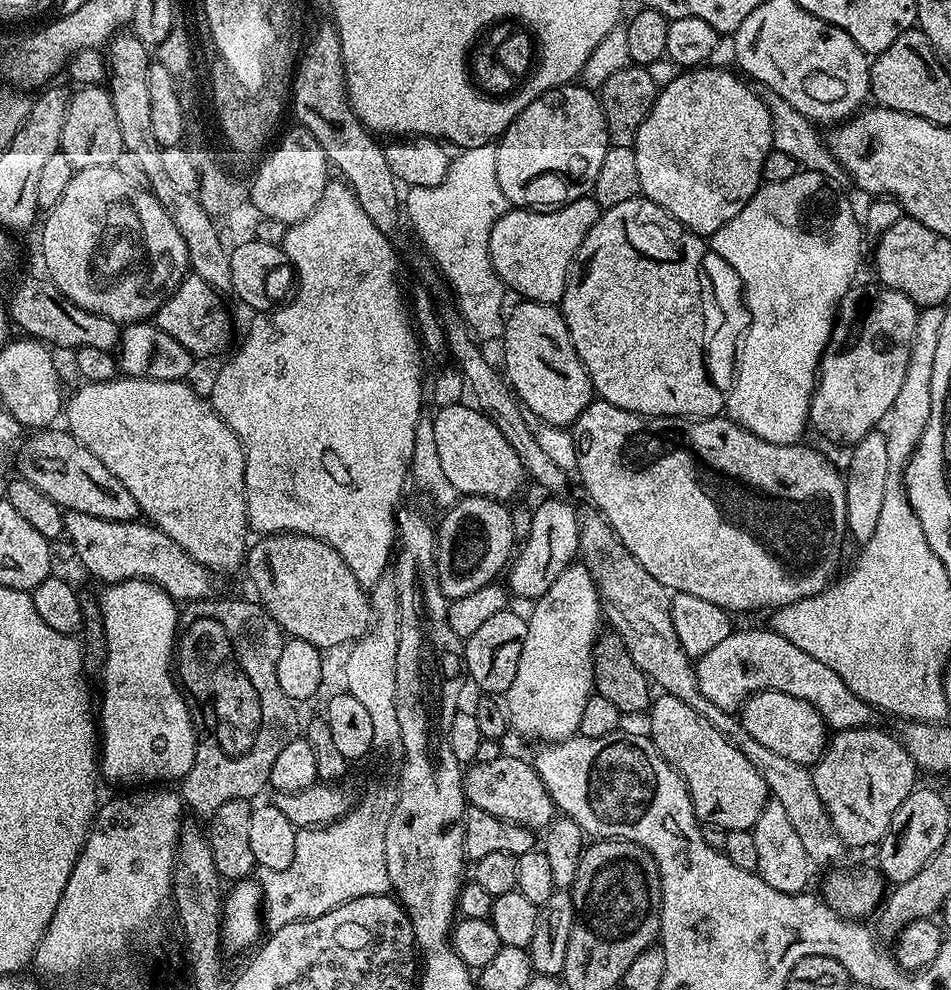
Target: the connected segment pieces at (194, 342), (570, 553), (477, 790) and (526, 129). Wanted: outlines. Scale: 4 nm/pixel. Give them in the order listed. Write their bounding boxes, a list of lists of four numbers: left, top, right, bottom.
[[154,274,232,358],[506,498,580,602],[463,754,554,830],[496,82,609,210]]

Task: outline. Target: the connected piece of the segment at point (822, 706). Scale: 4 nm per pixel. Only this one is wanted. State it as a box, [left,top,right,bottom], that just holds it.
[695,628,873,730]

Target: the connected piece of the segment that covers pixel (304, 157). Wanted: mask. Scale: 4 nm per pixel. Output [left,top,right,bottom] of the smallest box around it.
[249,128,330,226]

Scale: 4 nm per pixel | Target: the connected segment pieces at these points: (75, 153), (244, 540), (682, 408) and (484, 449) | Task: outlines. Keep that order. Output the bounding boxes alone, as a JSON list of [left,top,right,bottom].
[[60,86,124,169],[62,378,250,573],[559,195,726,418],[432,402,526,502]]

